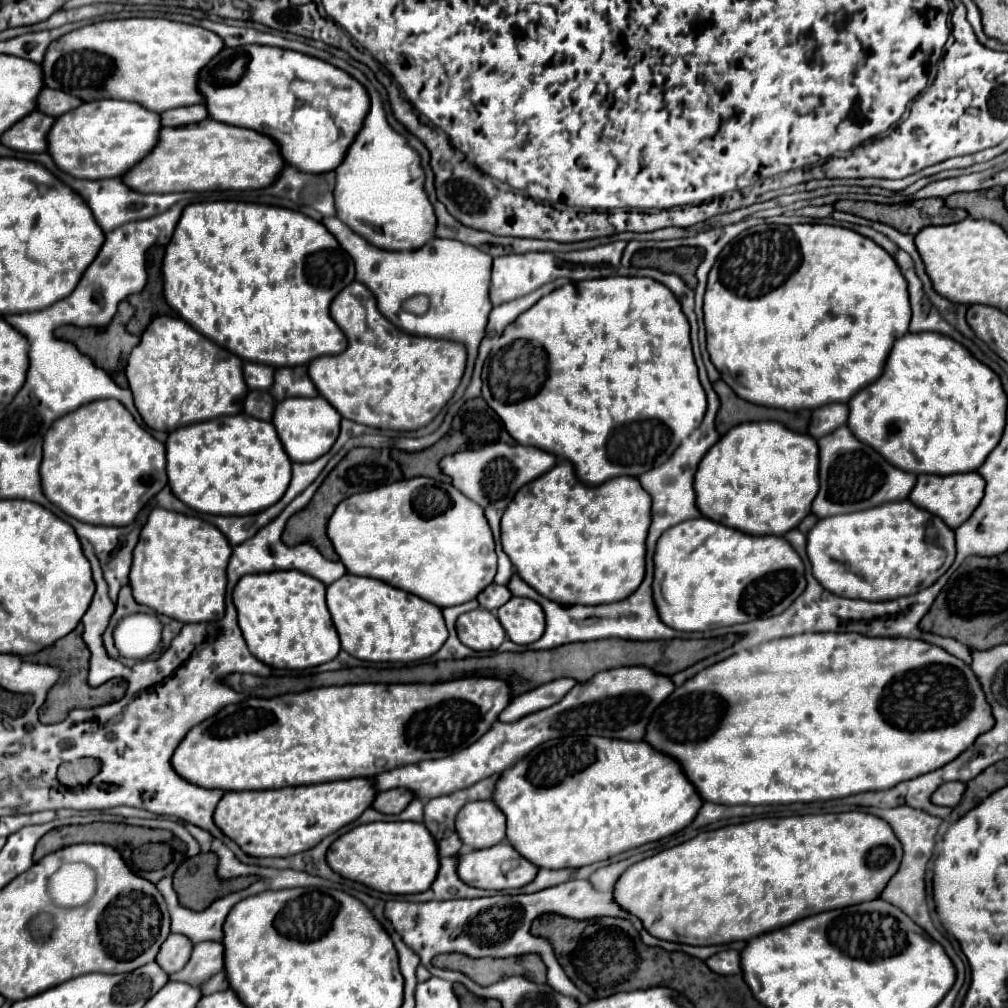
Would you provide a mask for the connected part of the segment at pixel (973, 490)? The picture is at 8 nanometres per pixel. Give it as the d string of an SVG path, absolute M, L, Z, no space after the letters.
M970 471L956 475L918 475L918 481L908 499L914 501L914 505L918 505L920 509L926 509L932 515L940 517L948 527L956 529L974 513L982 497L984 497L984 479L978 477L978 471Z

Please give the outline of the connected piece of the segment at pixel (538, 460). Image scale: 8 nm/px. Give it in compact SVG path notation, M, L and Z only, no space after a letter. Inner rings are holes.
M490 443L480 449L470 449L470 451L460 451L454 455L448 455L440 461L440 469L452 477L452 485L460 489L466 497L470 497L474 503L480 507L486 507L486 519L490 523L490 529L496 539L496 553L498 553L498 573L494 583L498 585L508 585L510 577L514 575L514 567L510 557L502 551L500 547L500 517L504 513L504 507L512 501L516 491L524 487L526 483L538 479L546 471L550 471L556 465L556 457L552 453L546 453L538 447L524 447L524 445L506 445L506 443Z

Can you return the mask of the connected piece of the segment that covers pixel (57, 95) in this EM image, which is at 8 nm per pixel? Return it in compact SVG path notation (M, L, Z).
M48 87L38 97L38 109L44 111L46 115L52 115L52 117L60 117L60 115L76 109L82 103L84 101L74 97L74 95L68 95L64 91L54 91L54 89L48 89Z

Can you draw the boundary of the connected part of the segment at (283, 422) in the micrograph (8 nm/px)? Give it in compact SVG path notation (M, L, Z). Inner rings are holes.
M290 397L284 399L276 405L274 411L274 427L278 431L278 437L286 449L286 453L290 455L292 461L296 463L306 463L306 461L314 461L322 455L326 455L330 451L330 447L334 445L338 433L340 433L340 413L324 399L324 397L312 397L312 399L304 399L304 397Z

